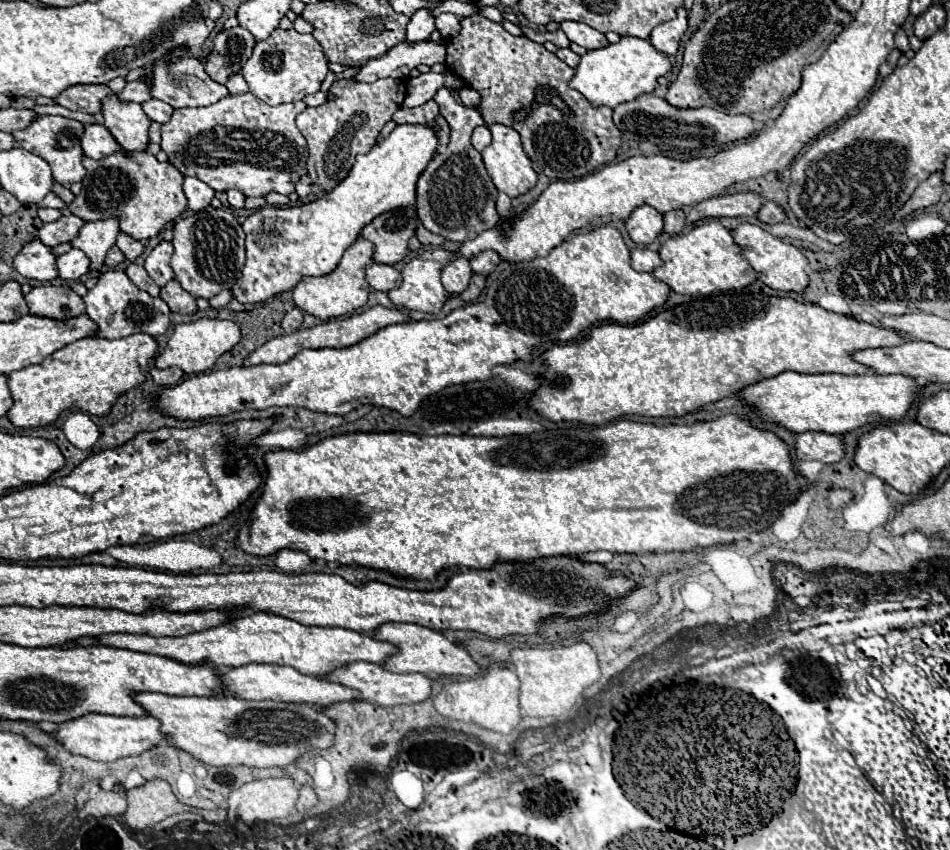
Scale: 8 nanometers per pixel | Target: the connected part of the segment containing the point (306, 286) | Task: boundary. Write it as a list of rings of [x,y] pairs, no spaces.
[[[358,238],[342,256],[340,264],[336,266],[334,272],[326,274],[324,278],[302,278],[296,288],[294,288],[294,304],[306,312],[306,314],[312,314],[320,320],[328,320],[328,318],[340,318],[344,314],[350,314],[358,308],[362,308],[368,300],[368,294],[370,294],[370,288],[368,288],[368,282],[364,280],[364,270],[366,266],[372,262],[372,252],[374,252],[374,246],[364,240],[364,238]]]

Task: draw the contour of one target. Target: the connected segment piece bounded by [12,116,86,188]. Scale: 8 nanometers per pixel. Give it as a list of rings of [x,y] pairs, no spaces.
[[[40,116],[36,118],[26,130],[18,130],[18,132],[12,132],[16,144],[40,158],[44,158],[50,168],[52,168],[52,176],[54,176],[54,182],[70,188],[70,184],[74,182],[80,182],[86,172],[84,172],[84,166],[82,166],[82,148],[80,148],[80,136],[84,134],[84,124],[82,122],[76,122],[76,120],[68,120],[68,118],[62,118],[62,116]]]

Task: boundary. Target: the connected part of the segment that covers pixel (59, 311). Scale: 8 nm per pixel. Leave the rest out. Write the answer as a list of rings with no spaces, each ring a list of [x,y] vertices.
[[[38,286],[24,296],[30,314],[66,320],[84,314],[82,298],[68,286]]]

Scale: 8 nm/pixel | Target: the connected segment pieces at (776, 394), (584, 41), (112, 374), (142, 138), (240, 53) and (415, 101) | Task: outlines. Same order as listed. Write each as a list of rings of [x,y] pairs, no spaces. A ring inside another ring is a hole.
[[[782,372],[738,392],[766,422],[778,422],[790,432],[846,434],[880,420],[902,420],[922,386],[910,376],[848,376],[848,374],[798,374]]]
[[[564,22],[564,24],[560,24],[560,28],[564,30],[564,34],[568,36],[570,42],[576,42],[576,44],[584,46],[586,50],[608,46],[606,36],[602,32],[590,28],[588,24],[582,24],[582,22]]]
[[[132,334],[132,336],[116,338],[116,340],[90,336],[90,338],[76,340],[72,344],[66,344],[64,348],[52,352],[42,364],[28,366],[28,368],[8,374],[8,388],[10,388],[10,394],[14,400],[12,408],[8,410],[8,420],[20,428],[28,428],[28,426],[38,428],[38,426],[54,424],[64,410],[82,410],[82,412],[88,412],[94,416],[106,416],[110,412],[112,404],[118,400],[118,396],[126,394],[128,390],[140,386],[146,380],[146,376],[140,372],[140,368],[154,362],[156,350],[158,350],[158,344],[148,334]]]
[[[110,94],[102,104],[104,126],[110,130],[118,146],[124,154],[146,152],[150,118],[144,114],[140,104],[120,102],[114,94]]]
[[[240,26],[218,32],[214,40],[214,50],[204,64],[206,74],[218,84],[226,84],[228,78],[232,74],[238,74],[246,60],[252,56],[254,44],[256,42],[252,40],[252,34]]]
[[[428,72],[428,74],[420,74],[418,78],[408,78],[408,94],[402,102],[404,108],[414,108],[414,106],[422,106],[428,100],[432,100],[432,96],[436,94],[436,90],[440,86],[448,84],[448,88],[462,88],[464,82],[458,76],[452,76],[452,72],[444,72],[444,74],[436,74],[436,72]]]

